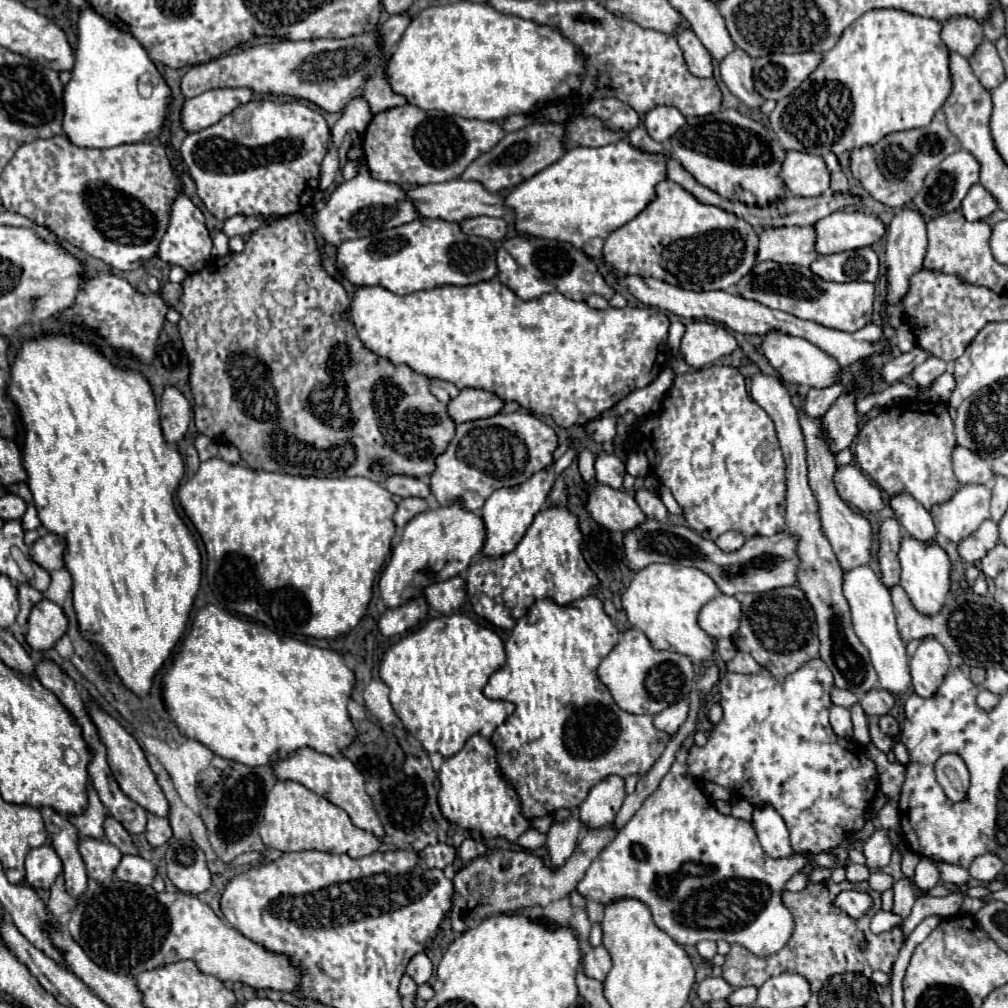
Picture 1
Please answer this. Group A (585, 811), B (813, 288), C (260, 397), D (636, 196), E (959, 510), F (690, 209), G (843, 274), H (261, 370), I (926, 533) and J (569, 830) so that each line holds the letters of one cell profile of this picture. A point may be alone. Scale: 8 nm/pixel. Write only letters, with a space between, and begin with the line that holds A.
A
B
C H
D
E
F
G
I
J

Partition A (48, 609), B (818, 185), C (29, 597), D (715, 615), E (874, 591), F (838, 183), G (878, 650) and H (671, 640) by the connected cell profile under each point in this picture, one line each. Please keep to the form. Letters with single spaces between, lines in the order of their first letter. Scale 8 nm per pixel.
A
B
C
D
E G
F
H

